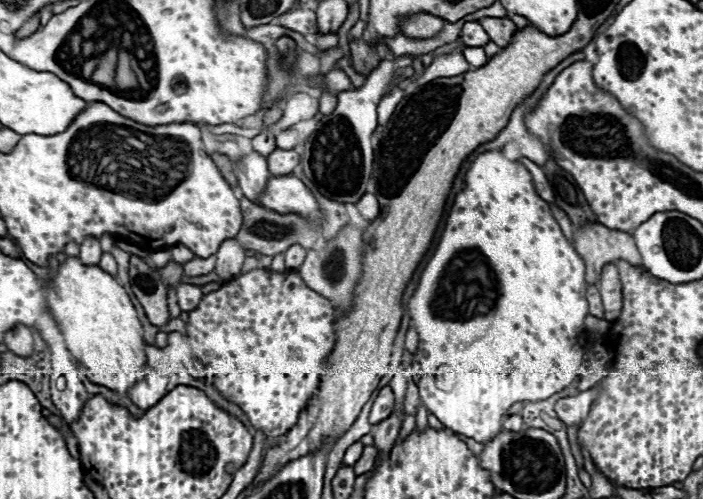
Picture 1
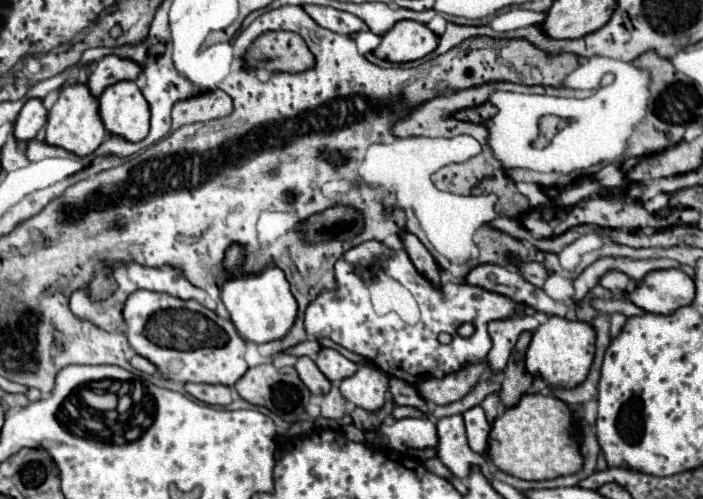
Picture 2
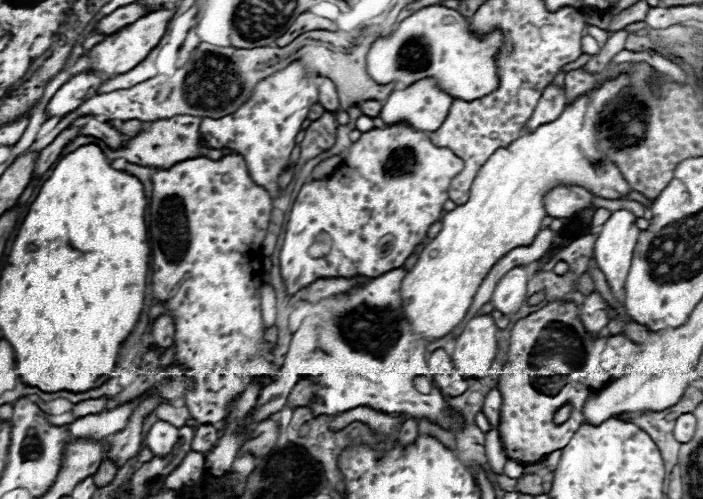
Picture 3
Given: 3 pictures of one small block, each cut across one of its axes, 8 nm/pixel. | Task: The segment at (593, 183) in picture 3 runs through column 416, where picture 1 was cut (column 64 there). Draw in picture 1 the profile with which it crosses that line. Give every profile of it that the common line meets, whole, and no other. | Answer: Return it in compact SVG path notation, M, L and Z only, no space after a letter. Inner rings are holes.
M66 256L66 260L58 266L56 274L50 278L48 290L46 290L48 308L62 330L68 350L72 356L86 366L88 378L100 386L106 386L114 392L128 394L134 382L142 378L142 370L146 366L146 354L144 354L144 338L142 338L142 324L136 316L136 308L126 294L124 286L118 284L118 280L102 270L100 266L86 266L78 256Z

